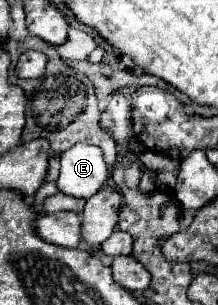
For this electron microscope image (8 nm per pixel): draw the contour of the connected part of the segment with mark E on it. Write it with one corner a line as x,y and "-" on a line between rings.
78,143
60,155
60,163
58,189
72,197
92,197
110,177
102,149
96,145

